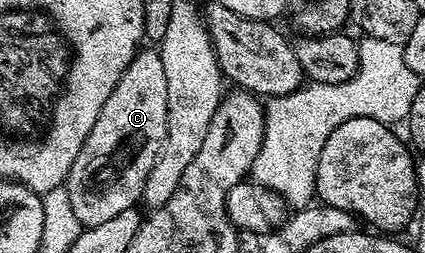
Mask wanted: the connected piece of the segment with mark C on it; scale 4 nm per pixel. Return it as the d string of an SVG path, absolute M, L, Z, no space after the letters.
M143 48L136 53L117 88L109 92L97 124L93 124L71 165L65 185L73 213L85 228L105 224L105 220L113 220L113 216L132 209L142 199L149 168L153 168L153 160L161 152L167 127L169 88L165 88L165 64L161 64L158 49L147 49L151 50Z

